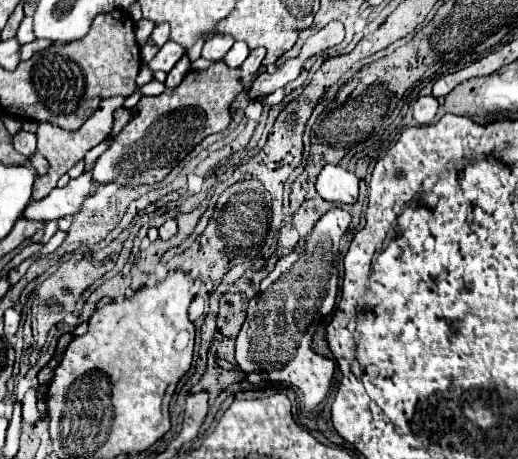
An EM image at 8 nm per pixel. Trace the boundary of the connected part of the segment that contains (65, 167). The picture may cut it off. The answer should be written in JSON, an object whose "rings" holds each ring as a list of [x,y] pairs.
{"rings":[[[121,95],[105,99],[105,101],[99,105],[99,109],[93,113],[93,117],[89,117],[87,123],[85,123],[79,131],[65,131],[65,129],[55,127],[55,125],[51,125],[51,123],[48,122],[38,123],[36,132],[37,151],[40,151],[41,155],[49,161],[51,167],[49,167],[49,173],[47,173],[45,177],[35,179],[33,199],[43,199],[45,195],[49,195],[49,193],[55,189],[57,179],[59,179],[61,175],[65,175],[77,161],[81,161],[89,149],[93,149],[95,145],[99,145],[103,139],[109,137],[109,133],[111,133],[111,129],[113,129],[113,121],[115,121],[115,119],[113,119],[113,113],[115,113],[119,107],[123,107],[123,103],[125,103],[125,97],[121,97]]]}

